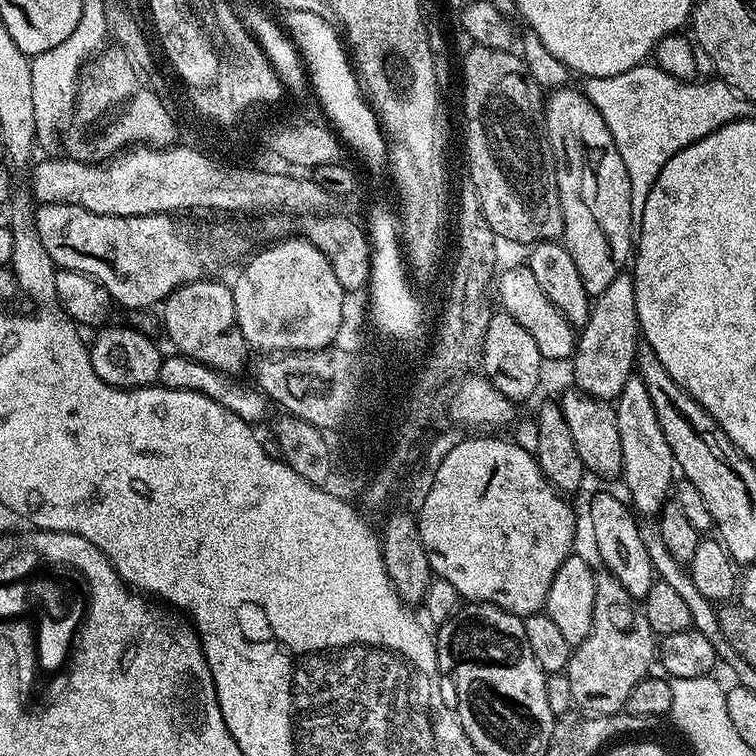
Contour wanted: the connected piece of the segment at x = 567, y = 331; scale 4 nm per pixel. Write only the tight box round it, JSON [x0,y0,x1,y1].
[499,267,577,361]

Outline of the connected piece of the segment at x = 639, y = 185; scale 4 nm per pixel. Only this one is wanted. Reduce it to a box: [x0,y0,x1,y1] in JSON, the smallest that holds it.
[583,62,754,226]

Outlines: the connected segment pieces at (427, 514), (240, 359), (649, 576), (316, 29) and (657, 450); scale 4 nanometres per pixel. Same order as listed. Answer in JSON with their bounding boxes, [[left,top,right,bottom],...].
[[418,434,576,618],[162,278,250,377],[588,490,654,598],[280,10,388,176],[614,374,676,515]]

